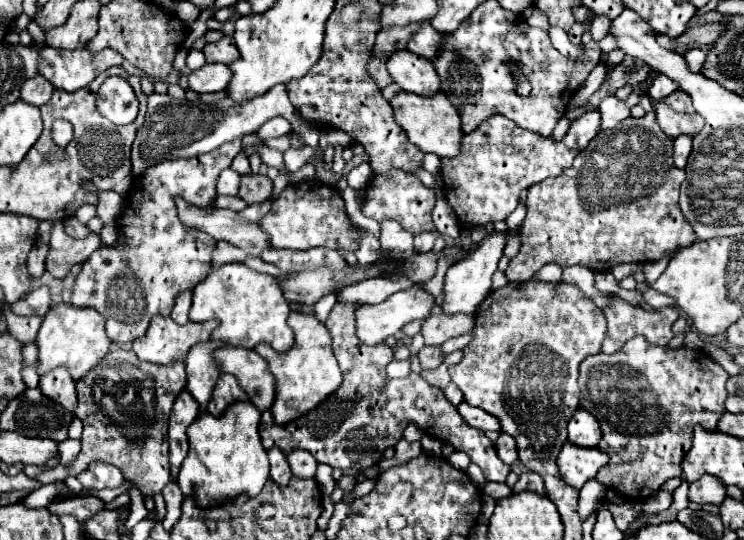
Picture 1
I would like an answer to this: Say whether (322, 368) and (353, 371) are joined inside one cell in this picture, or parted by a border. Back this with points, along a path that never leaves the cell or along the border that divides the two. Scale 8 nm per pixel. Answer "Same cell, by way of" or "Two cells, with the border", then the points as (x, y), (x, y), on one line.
Two cells, with the border (270, 409), (276, 424), (289, 424), (317, 408), (341, 386), (343, 374), (334, 356), (332, 339), (324, 323)

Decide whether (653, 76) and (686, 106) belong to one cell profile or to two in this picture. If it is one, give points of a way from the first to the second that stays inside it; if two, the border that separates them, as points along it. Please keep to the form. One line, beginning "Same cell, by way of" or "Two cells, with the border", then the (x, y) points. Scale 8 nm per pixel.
Two cells, with the border (665, 101), (665, 99), (670, 94), (672, 94), (672, 92), (675, 92), (678, 89)

